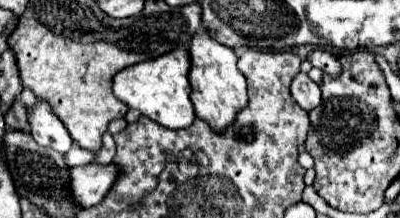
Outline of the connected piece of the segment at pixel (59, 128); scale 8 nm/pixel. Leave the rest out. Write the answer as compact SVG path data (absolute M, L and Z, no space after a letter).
M37 99L37 103L29 109L27 119L31 125L31 137L39 145L47 145L59 153L67 153L71 149L73 139L63 121L53 113L49 101Z

